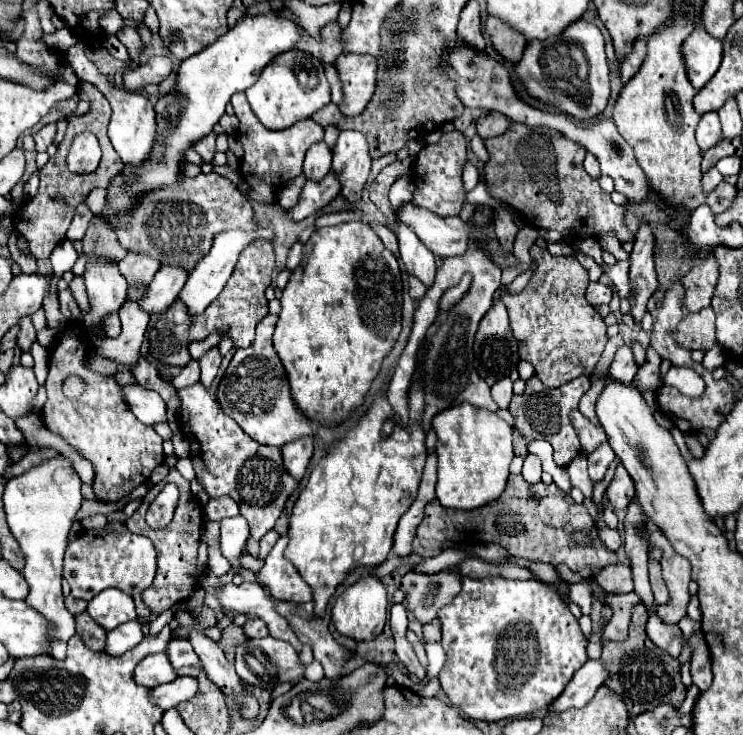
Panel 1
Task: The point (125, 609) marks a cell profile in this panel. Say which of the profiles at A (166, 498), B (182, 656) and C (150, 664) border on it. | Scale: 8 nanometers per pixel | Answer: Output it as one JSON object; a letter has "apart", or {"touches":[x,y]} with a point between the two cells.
{"A":"apart","B":"apart","C":"apart"}

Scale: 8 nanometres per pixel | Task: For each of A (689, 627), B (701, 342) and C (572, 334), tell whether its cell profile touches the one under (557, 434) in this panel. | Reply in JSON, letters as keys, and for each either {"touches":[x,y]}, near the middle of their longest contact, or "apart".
{"A":"apart","B":"apart","C":{"touches":[561,384]}}

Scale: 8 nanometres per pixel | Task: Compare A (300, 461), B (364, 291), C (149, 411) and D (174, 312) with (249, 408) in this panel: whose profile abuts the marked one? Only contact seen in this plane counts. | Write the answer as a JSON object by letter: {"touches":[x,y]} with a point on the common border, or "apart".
{"A":{"touches":[296,438]},"B":{"touches":[287,376]},"C":"apart","D":{"touches":[255,333]}}

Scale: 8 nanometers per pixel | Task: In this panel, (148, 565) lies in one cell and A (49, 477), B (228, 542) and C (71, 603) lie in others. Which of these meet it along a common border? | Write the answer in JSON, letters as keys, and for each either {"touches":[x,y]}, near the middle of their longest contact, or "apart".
{"A":{"touches":[63,561]},"B":"apart","C":{"touches":[78,598]}}

